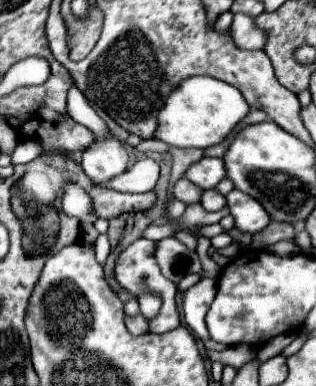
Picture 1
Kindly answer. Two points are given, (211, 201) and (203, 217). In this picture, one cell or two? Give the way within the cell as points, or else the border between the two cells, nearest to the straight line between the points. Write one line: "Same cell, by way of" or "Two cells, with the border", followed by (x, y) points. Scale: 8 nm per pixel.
Two cells, with the border (200, 202), (204, 209), (209, 211), (209, 213), (214, 213), (216, 211), (220, 211), (220, 209), (224, 209), (224, 207), (227, 207)

